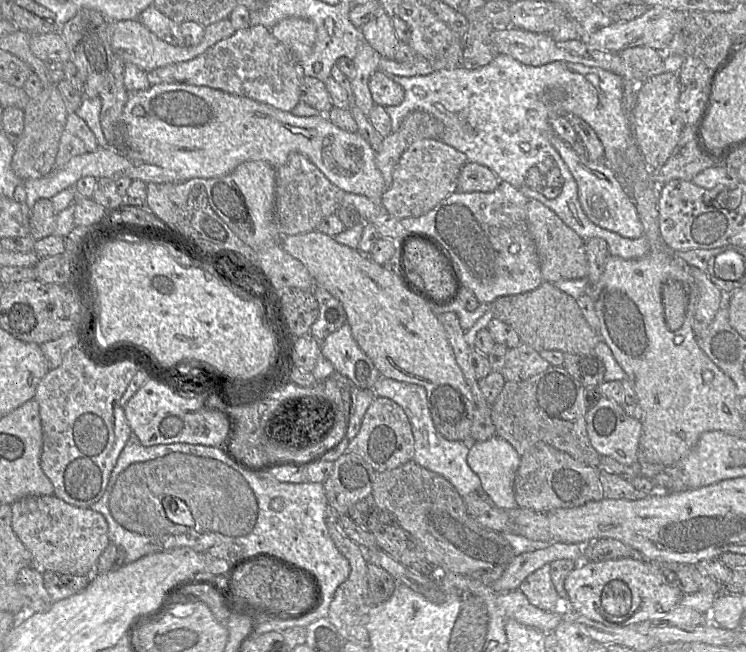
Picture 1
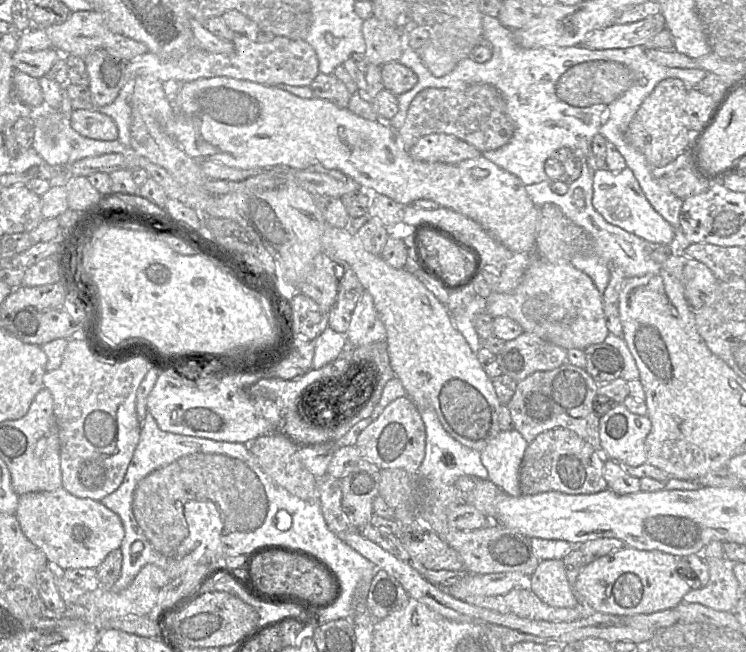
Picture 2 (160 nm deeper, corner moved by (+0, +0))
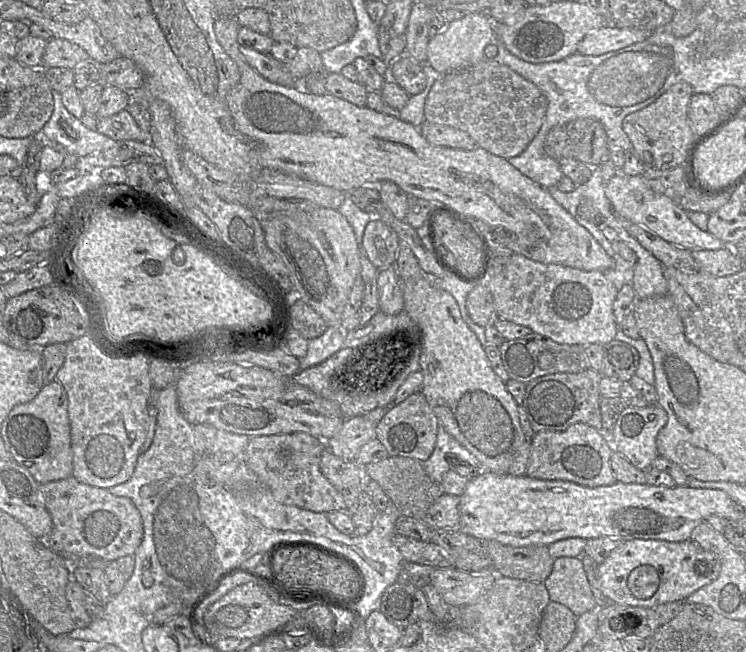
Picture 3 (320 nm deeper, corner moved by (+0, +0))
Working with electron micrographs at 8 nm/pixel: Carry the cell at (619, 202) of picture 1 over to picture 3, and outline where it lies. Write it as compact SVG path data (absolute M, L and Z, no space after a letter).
M616 173L604 185L605 195L617 217L638 224L668 243L694 250L718 250L725 244L708 231L699 229L689 219L687 211L675 204L670 198L653 191L642 176L627 176Z

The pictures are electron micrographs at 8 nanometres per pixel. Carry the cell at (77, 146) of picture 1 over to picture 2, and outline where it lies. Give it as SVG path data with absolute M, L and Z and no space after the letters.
M97 108L73 110L68 116L68 121L78 134L86 138L101 141L118 139L118 128L115 121Z

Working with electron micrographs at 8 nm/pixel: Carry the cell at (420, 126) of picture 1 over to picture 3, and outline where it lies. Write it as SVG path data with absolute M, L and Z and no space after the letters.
M484 58L435 81L425 101L424 116L426 122L466 132L477 147L509 159L521 154L535 137L547 107L547 97L534 83L506 65Z

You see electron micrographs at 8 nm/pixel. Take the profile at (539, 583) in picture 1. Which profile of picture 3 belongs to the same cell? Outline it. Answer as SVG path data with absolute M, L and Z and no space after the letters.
M577 557L554 559L551 574L543 584L550 601L566 606L577 617L596 607L583 564Z

